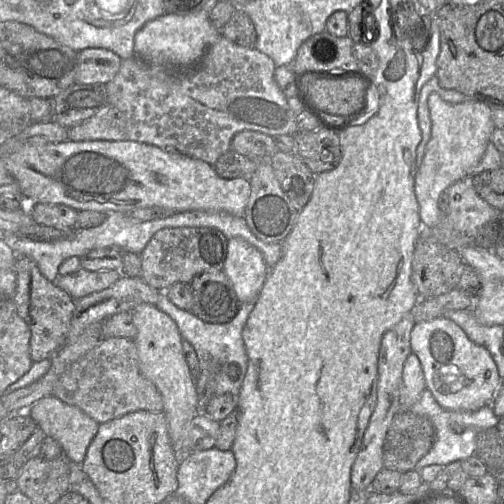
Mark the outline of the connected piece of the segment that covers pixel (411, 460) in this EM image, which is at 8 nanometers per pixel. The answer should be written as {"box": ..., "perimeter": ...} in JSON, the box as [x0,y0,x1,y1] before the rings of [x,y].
{"box":[384,410,437,473],"perimeter":[[[410,410],[400,411],[393,419],[384,444],[384,468],[401,473],[413,470],[417,463],[428,454],[437,440],[434,424],[426,417]]]}

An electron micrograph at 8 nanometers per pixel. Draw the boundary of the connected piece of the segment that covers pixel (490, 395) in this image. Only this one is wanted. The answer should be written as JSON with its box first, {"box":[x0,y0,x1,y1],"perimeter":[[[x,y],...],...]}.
{"box":[411,317,503,411],"perimeter":[[[447,317],[418,322],[411,334],[412,352],[420,359],[426,388],[447,411],[477,411],[492,402],[503,383],[490,352],[474,343],[464,330]]]}

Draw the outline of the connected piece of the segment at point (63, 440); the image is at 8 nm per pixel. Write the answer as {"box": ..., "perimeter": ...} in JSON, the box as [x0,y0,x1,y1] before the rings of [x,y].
{"box":[27,395,100,465],"perimeter":[[[50,395],[34,403],[27,413],[41,428],[46,437],[56,440],[72,464],[81,465],[85,459],[89,445],[98,432],[100,424],[85,414],[81,409],[68,405],[57,397]]]}

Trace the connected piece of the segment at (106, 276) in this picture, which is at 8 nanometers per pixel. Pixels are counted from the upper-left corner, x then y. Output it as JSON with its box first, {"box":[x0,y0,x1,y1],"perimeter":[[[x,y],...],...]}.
{"box":[55,267,121,300],"perimeter":[[[81,267],[71,274],[58,276],[55,283],[77,300],[110,287],[121,275],[119,270],[89,271]]]}

